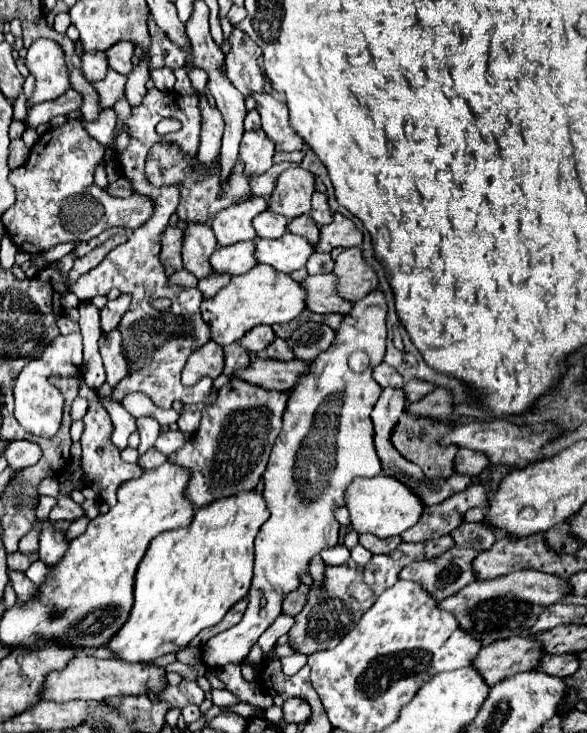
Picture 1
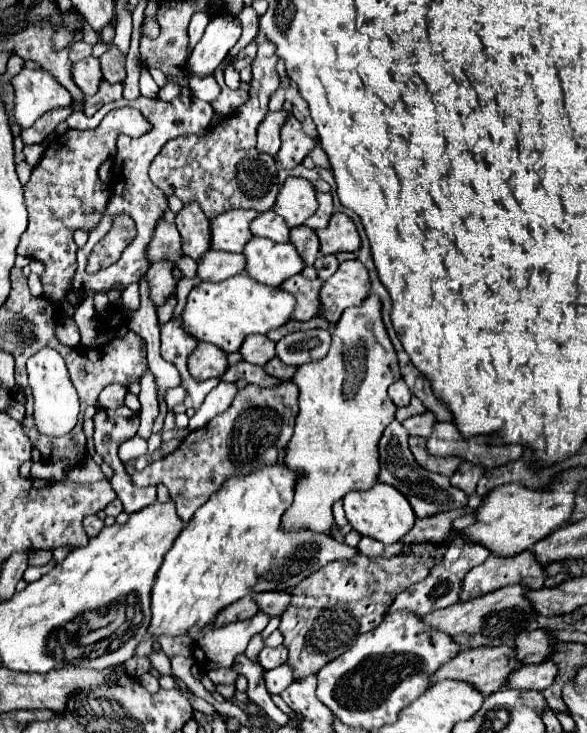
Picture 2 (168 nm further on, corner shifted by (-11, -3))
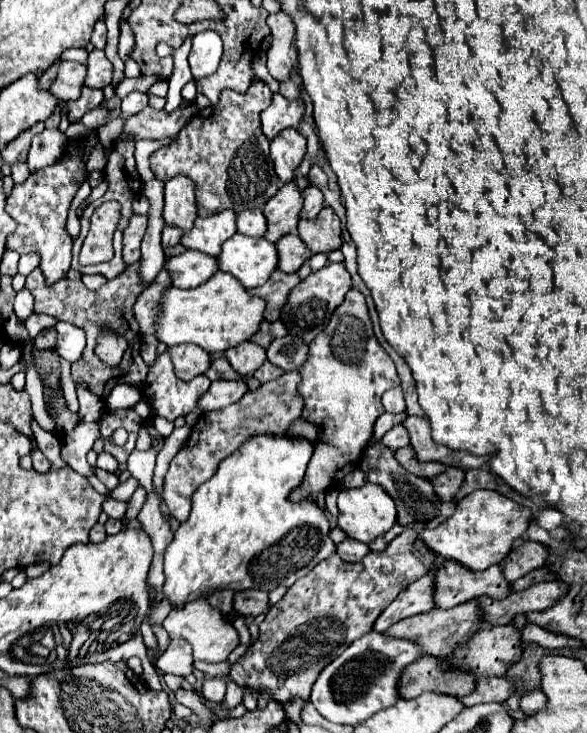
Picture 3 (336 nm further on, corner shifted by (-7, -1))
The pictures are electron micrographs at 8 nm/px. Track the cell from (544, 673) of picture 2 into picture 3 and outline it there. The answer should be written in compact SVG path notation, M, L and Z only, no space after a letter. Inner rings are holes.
M478 677L474 691L466 697L460 697L460 701L466 707L478 703L502 703L512 695L512 691L512 683L508 683L504 677Z

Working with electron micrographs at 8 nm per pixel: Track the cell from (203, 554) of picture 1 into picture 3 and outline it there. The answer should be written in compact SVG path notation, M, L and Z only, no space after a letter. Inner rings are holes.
M254 435L226 457L218 471L202 483L192 495L192 513L188 521L180 523L174 533L174 541L168 545L164 555L164 593L172 601L172 607L180 607L198 597L222 589L262 589L272 591L278 585L292 587L300 577L308 575L320 561L336 551L330 539L330 525L324 511L312 497L304 497L298 503L290 501L290 493L302 485L306 465L312 457L312 443L306 437L282 435Z

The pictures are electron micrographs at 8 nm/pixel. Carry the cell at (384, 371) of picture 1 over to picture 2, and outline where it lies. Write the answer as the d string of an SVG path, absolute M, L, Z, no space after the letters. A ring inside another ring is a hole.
M398 379L396 383L392 383L392 387L388 389L388 395L392 397L392 401L398 405L398 407L404 407L410 403L410 391L408 391L408 385L404 383L404 379Z

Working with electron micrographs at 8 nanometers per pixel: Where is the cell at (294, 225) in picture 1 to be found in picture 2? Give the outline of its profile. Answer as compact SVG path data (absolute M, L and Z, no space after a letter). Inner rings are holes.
M308 225L292 227L290 229L290 243L300 251L300 257L304 259L306 265L314 265L318 253L320 253L320 241L314 229Z

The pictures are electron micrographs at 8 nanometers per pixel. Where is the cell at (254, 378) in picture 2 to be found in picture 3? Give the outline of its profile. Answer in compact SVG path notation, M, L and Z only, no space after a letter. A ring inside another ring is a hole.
M214 357L214 359L210 361L210 367L204 371L204 375L206 375L210 381L220 381L220 379L230 381L230 379L238 379L236 373L232 373L232 367L228 365L226 357L218 357L218 359Z

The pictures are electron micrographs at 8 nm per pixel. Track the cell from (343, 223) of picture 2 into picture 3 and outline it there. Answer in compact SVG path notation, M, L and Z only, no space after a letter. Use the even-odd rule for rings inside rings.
M324 207L316 219L300 219L298 221L298 237L306 243L312 253L330 253L340 249L340 219L330 209Z

